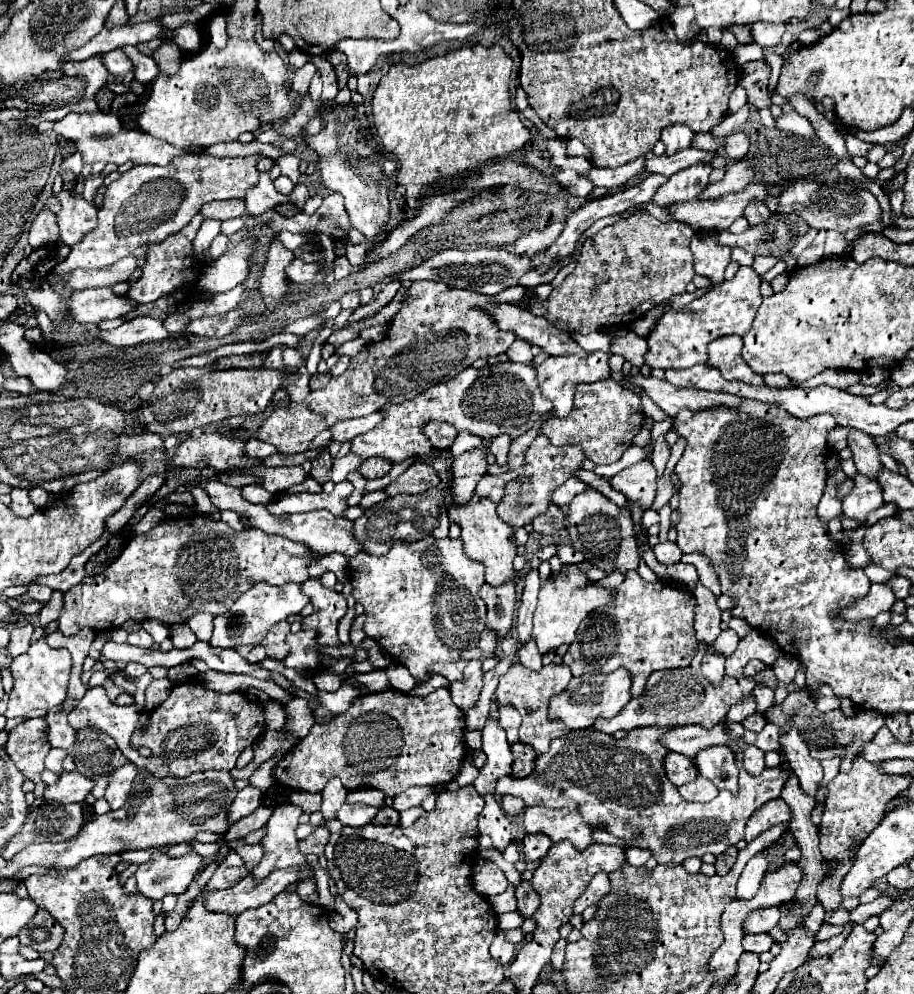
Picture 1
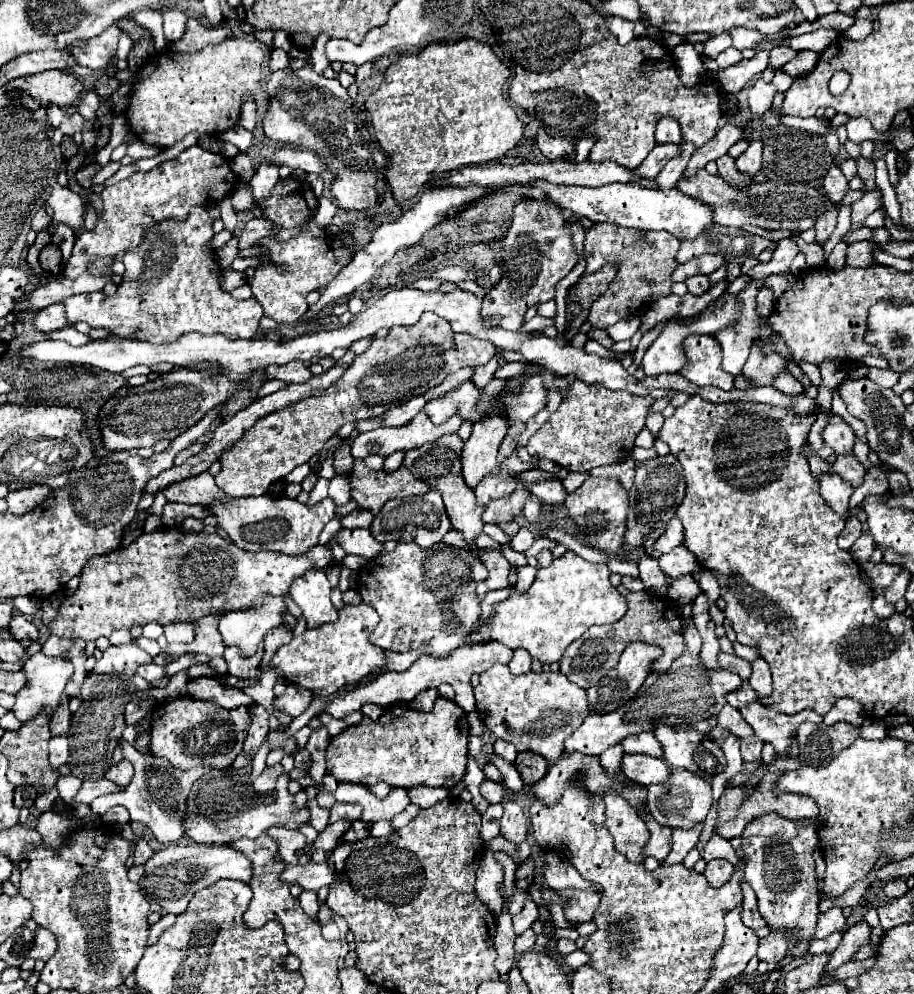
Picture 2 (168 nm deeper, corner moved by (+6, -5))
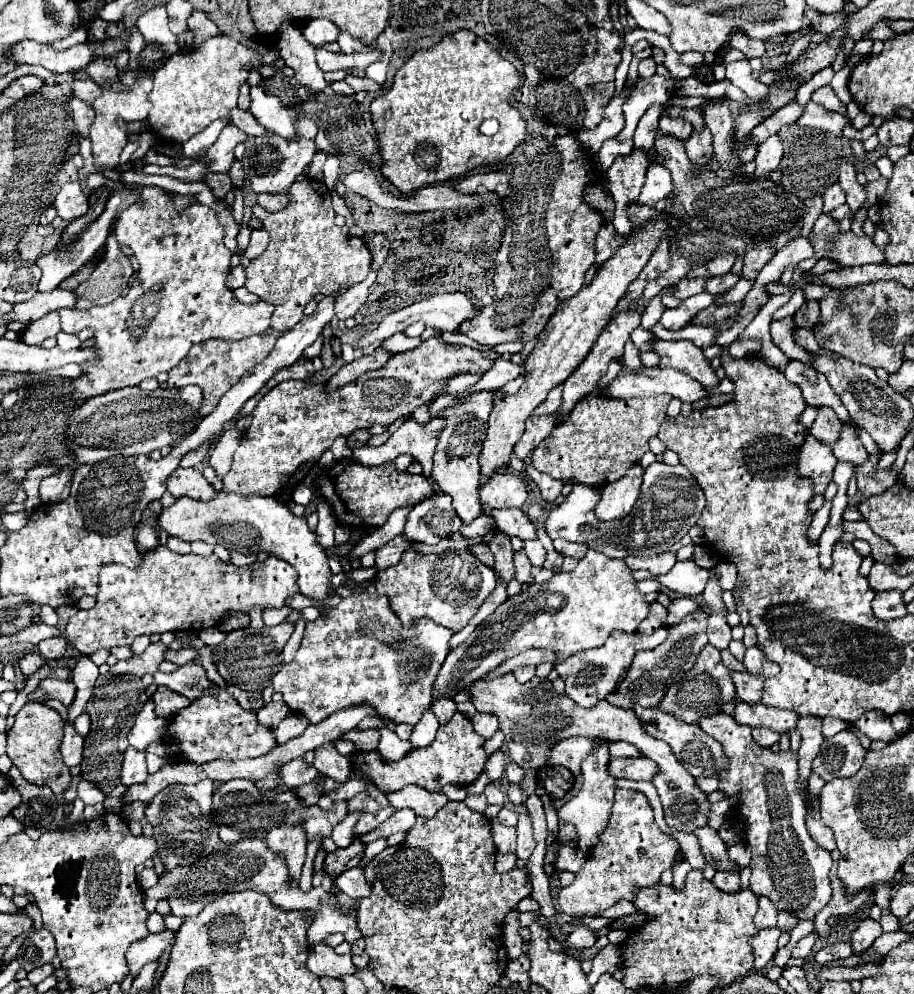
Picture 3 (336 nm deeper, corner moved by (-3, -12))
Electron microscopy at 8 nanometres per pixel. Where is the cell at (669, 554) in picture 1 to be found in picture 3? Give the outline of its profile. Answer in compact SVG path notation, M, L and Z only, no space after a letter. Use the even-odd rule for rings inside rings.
M687 559L687 561L677 561L673 569L665 575L659 575L657 581L675 595L697 597L705 589L709 575L711 573L707 569L699 567L693 559Z

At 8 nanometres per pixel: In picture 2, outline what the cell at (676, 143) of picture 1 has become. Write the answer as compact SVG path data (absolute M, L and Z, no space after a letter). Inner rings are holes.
M664 118L656 124L656 142L664 144L664 142L672 142L672 144L680 144L682 134L680 134L680 124L676 124L674 118Z

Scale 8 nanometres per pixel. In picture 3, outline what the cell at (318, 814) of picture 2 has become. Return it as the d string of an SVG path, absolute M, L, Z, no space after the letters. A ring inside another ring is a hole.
M353 813L353 815L347 815L341 823L335 825L331 837L333 837L337 847L347 847L353 841L353 837L355 837L353 835L353 825L357 823L357 819L359 819L359 813Z

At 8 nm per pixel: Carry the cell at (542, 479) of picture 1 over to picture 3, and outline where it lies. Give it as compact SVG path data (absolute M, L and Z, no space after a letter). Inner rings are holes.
M479 515L473 523L461 525L459 533L461 533L463 537L483 537L483 535L487 535L489 531L493 531L493 527L495 527L495 519L493 519L493 517L489 517L489 515Z

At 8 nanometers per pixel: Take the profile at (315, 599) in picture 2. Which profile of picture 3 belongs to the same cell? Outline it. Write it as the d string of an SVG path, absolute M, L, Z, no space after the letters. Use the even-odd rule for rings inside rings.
M223 491L213 501L205 503L181 497L171 507L161 511L159 525L169 535L181 537L183 541L207 541L211 545L221 543L225 549L235 549L243 555L259 555L263 551L283 559L299 573L297 585L301 593L309 599L315 599L317 603L325 603L333 591L333 573L327 565L329 557L317 543L317 535L309 529L305 517L293 515L291 509L279 503L275 497L241 497Z

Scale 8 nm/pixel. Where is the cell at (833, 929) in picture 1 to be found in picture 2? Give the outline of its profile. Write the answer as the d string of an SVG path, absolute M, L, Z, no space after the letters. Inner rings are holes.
M834 932L824 940L812 940L808 954L832 954L834 948L840 944L840 940L842 940L842 932Z

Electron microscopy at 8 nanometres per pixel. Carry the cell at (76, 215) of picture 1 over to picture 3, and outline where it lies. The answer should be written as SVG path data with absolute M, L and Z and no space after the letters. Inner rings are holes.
M79 183L63 185L55 197L55 209L57 209L57 215L63 217L65 221L73 221L73 219L83 217L89 209L89 203L81 191L81 185Z

